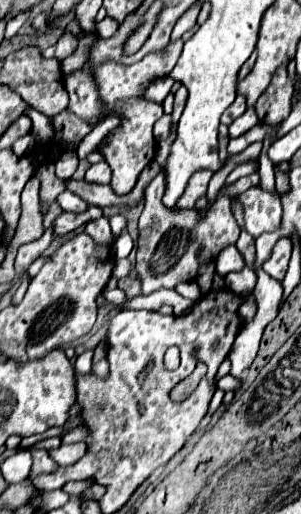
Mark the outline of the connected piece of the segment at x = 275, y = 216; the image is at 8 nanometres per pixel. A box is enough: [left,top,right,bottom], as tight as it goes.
[237,187,281,238]

